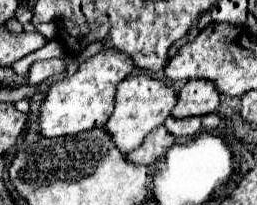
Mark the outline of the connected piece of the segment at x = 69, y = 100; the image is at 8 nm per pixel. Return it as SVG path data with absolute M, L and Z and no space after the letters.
M105 49L91 59L83 61L75 75L65 77L53 83L47 91L45 103L41 107L41 135L45 137L61 137L61 135L75 135L81 131L89 131L93 127L103 127L113 113L117 85L133 71L133 59L121 55L119 51Z

